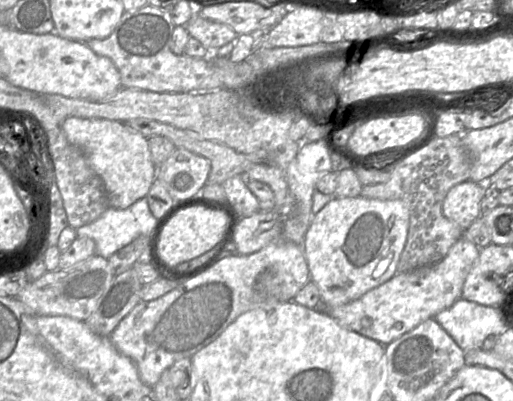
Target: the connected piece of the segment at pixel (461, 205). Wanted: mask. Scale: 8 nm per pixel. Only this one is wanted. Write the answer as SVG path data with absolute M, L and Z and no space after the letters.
M471 180L454 185L442 202L442 214L462 231L480 217L480 201L484 195L482 184Z

